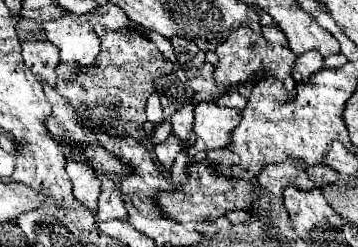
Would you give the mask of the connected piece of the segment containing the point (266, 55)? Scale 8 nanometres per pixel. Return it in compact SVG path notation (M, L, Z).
M241 24L239 28L235 28L227 40L223 40L217 46L217 56L219 56L219 64L215 68L215 80L221 86L235 86L235 84L243 84L253 80L253 76L275 76L279 80L283 80L285 88L289 90L289 96L295 94L295 80L291 76L293 66L297 56L289 50L287 40L281 32L279 26L261 26L261 32L253 32L249 24Z

